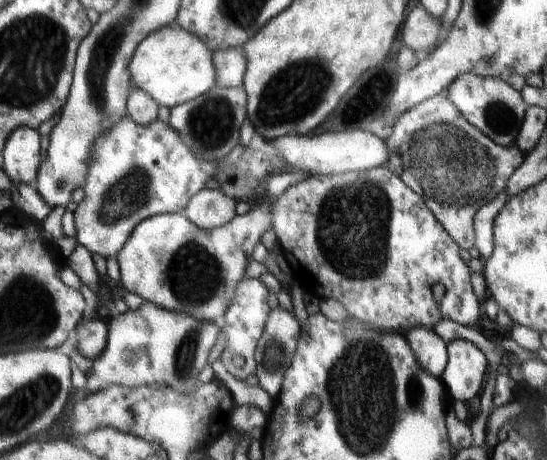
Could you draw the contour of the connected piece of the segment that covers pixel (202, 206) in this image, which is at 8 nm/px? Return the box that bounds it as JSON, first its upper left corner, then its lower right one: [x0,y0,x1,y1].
[184,185,235,230]

